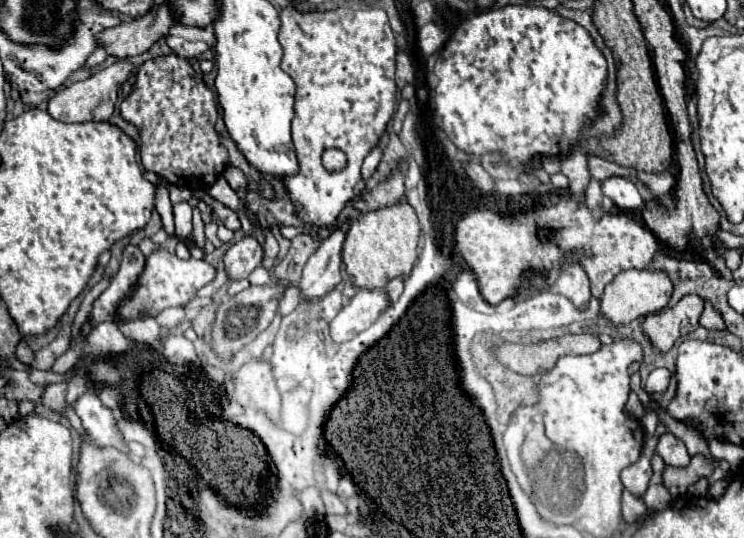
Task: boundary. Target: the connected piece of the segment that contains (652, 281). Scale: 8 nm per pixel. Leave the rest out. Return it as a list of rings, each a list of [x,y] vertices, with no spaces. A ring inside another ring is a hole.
[[[623,270],[613,278],[613,282],[607,284],[603,296],[601,296],[601,314],[611,324],[629,324],[641,316],[653,314],[661,310],[673,292],[671,280],[663,272],[651,272],[651,270]]]

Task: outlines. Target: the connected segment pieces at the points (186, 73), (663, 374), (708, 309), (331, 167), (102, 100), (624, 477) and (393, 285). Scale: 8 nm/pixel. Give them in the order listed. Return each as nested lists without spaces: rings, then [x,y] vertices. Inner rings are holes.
[[[177,54],[157,56],[143,62],[131,94],[121,102],[121,116],[131,122],[141,136],[139,152],[145,170],[189,190],[209,190],[229,164],[227,148],[221,144],[213,124],[217,104],[193,66]]]
[[[657,368],[657,370],[653,370],[653,372],[649,374],[647,382],[645,382],[645,392],[647,392],[649,396],[653,396],[653,394],[663,394],[663,392],[667,390],[667,386],[669,386],[669,378],[671,378],[671,372],[669,372],[667,368]]]
[[[705,302],[705,310],[703,310],[703,314],[701,314],[699,324],[701,324],[703,328],[707,328],[707,330],[725,330],[723,318],[719,316],[719,312],[717,312],[709,302]]]
[[[327,150],[323,154],[323,166],[329,170],[329,172],[339,172],[345,168],[345,158],[343,158],[343,152],[341,150]]]
[[[119,60],[113,66],[91,74],[87,80],[75,82],[75,84],[63,88],[61,92],[55,92],[53,98],[49,100],[47,112],[59,122],[109,122],[115,100],[117,100],[117,90],[131,76],[133,70],[135,70],[135,66],[131,62]]]
[[[661,424],[661,426],[657,428],[655,438],[651,438],[651,440],[647,440],[647,442],[645,442],[645,446],[643,446],[645,450],[643,450],[643,454],[641,454],[639,462],[635,462],[635,464],[627,466],[627,468],[621,472],[621,482],[623,482],[625,490],[629,490],[633,496],[643,496],[643,494],[645,494],[645,490],[647,490],[647,484],[649,484],[649,478],[651,478],[651,464],[649,464],[649,456],[651,456],[651,452],[653,452],[655,444],[657,444],[659,434],[663,434],[665,430],[667,430],[667,428]]]
[[[393,278],[393,280],[385,286],[385,294],[387,294],[389,304],[393,304],[393,302],[401,296],[401,292],[403,292],[403,282],[405,282],[405,278]]]

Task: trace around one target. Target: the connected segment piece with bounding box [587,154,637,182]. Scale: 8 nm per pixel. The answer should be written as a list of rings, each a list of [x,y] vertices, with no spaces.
[[[587,154],[587,164],[589,164],[589,172],[591,172],[591,176],[597,178],[599,182],[605,180],[605,178],[609,178],[609,176],[615,176],[615,174],[619,174],[619,176],[627,176],[627,178],[631,178],[633,182],[637,182],[629,170],[621,168],[621,166],[615,164],[615,162],[603,160],[603,158],[599,158],[599,156]]]

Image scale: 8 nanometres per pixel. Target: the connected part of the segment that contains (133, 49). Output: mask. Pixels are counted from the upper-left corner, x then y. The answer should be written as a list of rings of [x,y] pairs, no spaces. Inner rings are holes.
[[[163,4],[141,18],[99,32],[95,42],[99,48],[105,48],[109,56],[129,58],[147,52],[161,36],[167,34],[173,24],[173,12]]]

